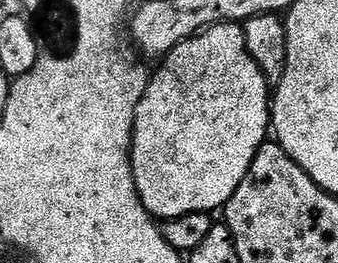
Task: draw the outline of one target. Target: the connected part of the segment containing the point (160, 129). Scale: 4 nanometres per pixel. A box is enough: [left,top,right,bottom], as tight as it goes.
[133,23,271,223]

